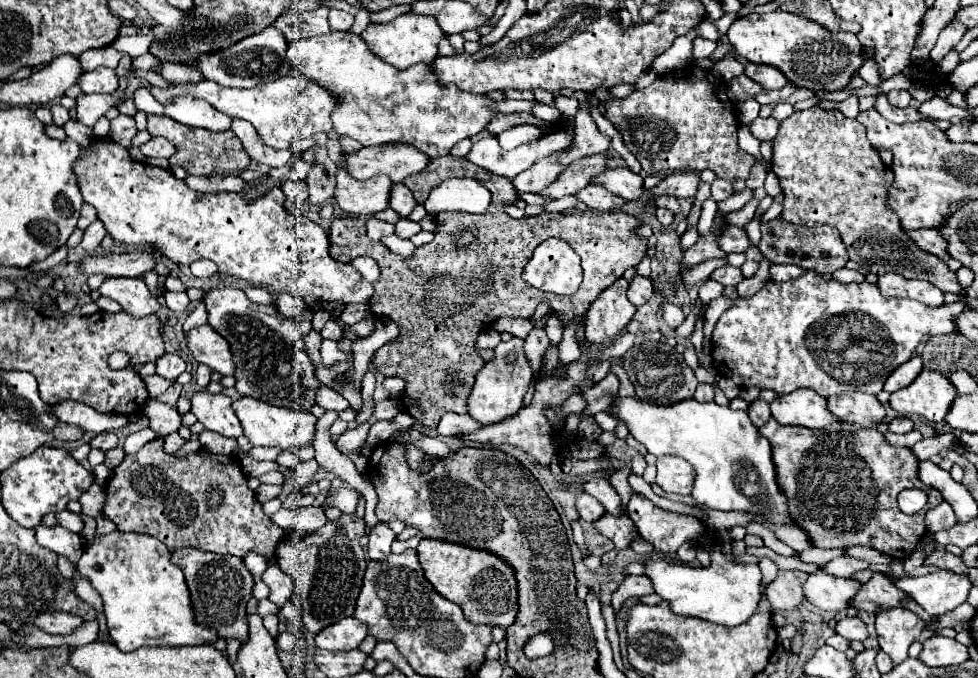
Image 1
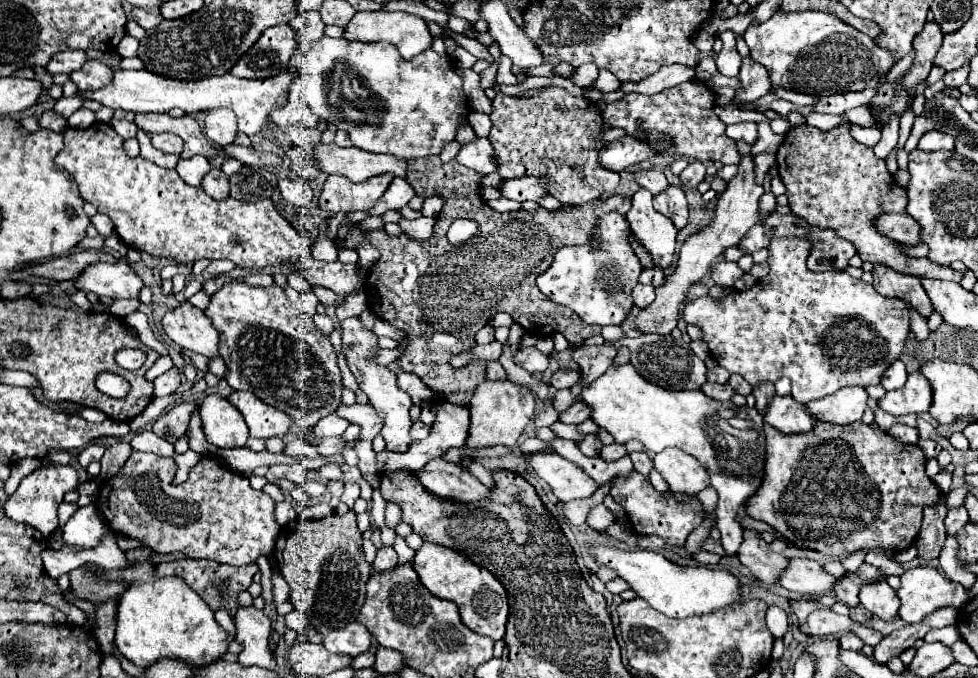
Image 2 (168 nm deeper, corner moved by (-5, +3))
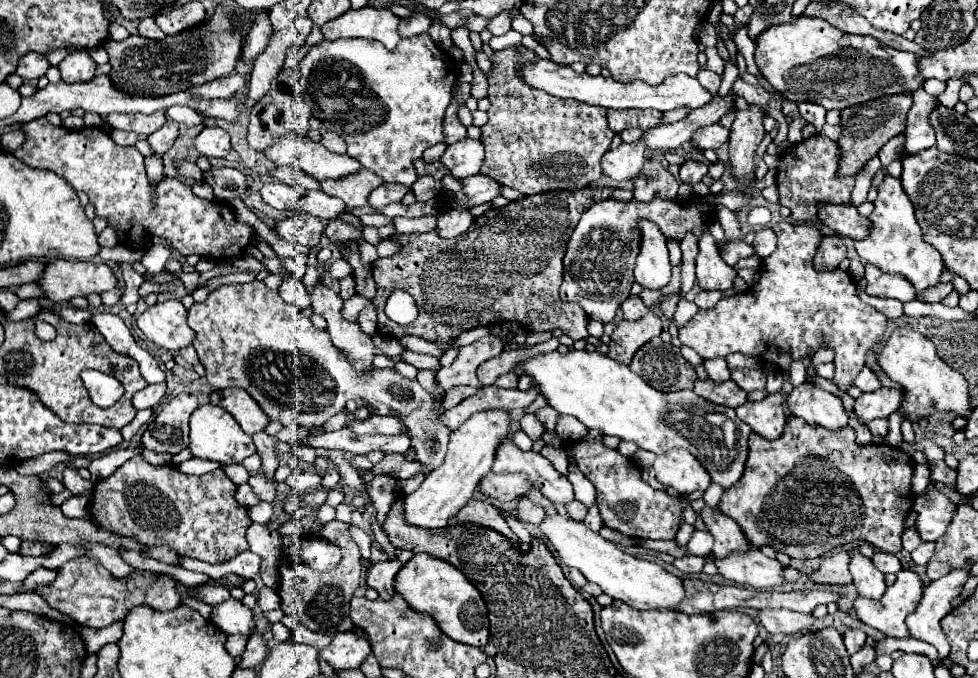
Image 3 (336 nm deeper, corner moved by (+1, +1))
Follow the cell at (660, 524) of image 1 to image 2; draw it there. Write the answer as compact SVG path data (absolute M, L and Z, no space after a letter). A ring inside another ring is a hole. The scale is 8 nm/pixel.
M632 471L628 477L616 477L610 487L610 495L616 503L628 513L634 531L640 535L660 535L668 545L682 547L686 543L686 537L702 523L704 519L704 507L698 501L696 495L688 495L688 501L676 501L670 493L658 493L650 479L640 475L638 471Z

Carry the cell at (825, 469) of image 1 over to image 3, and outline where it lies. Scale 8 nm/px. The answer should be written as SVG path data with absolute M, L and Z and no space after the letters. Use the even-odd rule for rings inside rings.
M796 417L788 419L780 439L768 441L758 433L752 433L748 447L750 453L744 477L732 485L732 489L724 491L718 509L742 527L756 549L766 543L774 551L782 551L794 559L816 559L834 547L852 541L866 541L886 553L898 553L902 549L900 535L904 533L904 521L912 511L916 495L910 485L914 463L900 447L874 443L858 445L852 427L832 433Z

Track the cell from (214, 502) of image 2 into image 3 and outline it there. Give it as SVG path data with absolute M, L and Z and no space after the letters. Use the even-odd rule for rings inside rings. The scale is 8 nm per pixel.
M136 455L132 457L130 461L126 461L122 467L118 467L110 477L102 479L96 483L94 487L94 519L100 523L102 529L110 529L110 533L116 533L116 535L124 535L124 537L132 537L136 539L138 543L146 545L146 547L156 547L156 545L168 545L170 549L174 549L178 555L182 557L194 557L194 559L200 559L200 561L208 561L208 563L226 563L226 561L232 561L236 555L240 555L242 551L248 551L248 541L246 541L246 529L252 525L252 519L248 515L248 505L240 505L236 501L236 485L226 477L226 473L222 469L216 469L212 473L206 473L206 475L184 475L180 471L176 471L172 465L150 465L142 455Z

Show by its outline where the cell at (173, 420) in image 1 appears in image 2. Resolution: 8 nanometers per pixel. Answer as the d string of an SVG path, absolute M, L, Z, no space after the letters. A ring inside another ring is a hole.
M196 403L174 405L170 411L166 411L164 415L160 415L156 419L156 423L152 425L152 431L158 437L166 439L168 443L176 443L180 437L184 437L186 429L188 429L188 421L196 409L198 409Z

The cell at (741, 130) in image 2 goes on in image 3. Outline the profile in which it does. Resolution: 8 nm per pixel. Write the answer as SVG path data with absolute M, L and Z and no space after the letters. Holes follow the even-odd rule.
M716 123L716 125L710 125L706 129L698 129L694 133L694 137L692 137L692 143L706 151L706 149L722 147L728 139L730 139L730 129L726 129L720 123Z

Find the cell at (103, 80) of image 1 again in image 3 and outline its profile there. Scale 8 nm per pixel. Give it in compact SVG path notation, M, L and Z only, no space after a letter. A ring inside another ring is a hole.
M84 49L72 51L72 55L68 55L58 65L62 81L66 81L66 83L86 83L86 81L92 81L92 77L96 77L96 67L98 65L90 57L90 53L84 51Z

